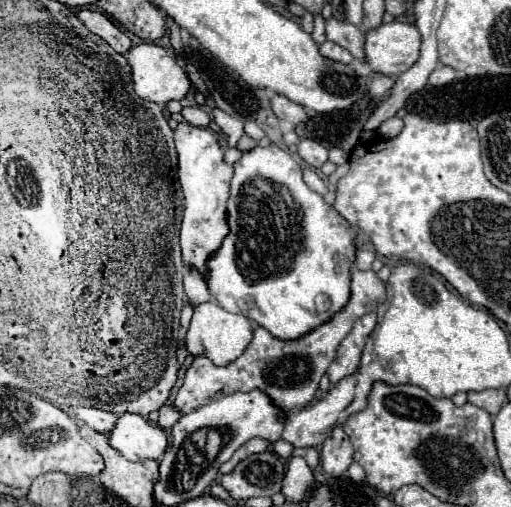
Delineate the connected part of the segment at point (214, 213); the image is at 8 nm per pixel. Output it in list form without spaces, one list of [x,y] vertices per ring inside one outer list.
[[[187,122],[179,124],[173,132],[177,158],[179,158],[179,182],[185,198],[185,212],[181,222],[181,252],[183,262],[189,268],[199,270],[203,280],[207,280],[207,262],[221,248],[229,234],[227,224],[227,198],[229,184],[233,178],[233,166],[223,160],[223,148],[207,128],[197,128]]]

